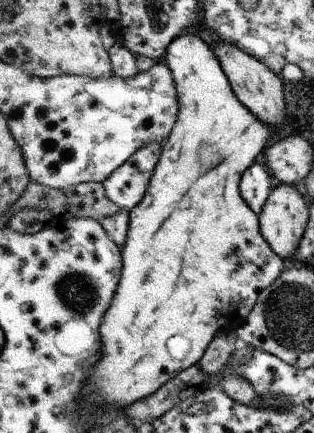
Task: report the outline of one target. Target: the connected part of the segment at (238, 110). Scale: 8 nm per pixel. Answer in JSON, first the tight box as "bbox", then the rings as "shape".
{"bbox":[76,33,284,417],"shape":[[[182,33],[178,35],[172,43],[168,44],[168,49],[163,58],[164,63],[170,68],[176,91],[179,97],[179,112],[176,123],[163,143],[160,159],[156,163],[154,173],[150,177],[148,189],[142,197],[142,201],[135,205],[129,211],[128,235],[126,235],[126,243],[121,248],[122,269],[119,276],[118,287],[116,293],[112,297],[109,310],[102,317],[102,325],[98,333],[100,333],[100,341],[102,341],[102,357],[100,361],[94,365],[90,371],[88,381],[84,383],[84,397],[80,401],[80,411],[76,417],[92,417],[86,407],[98,407],[102,403],[112,403],[114,407],[120,407],[121,410],[127,408],[131,403],[136,403],[144,397],[148,397],[156,393],[165,383],[174,379],[182,371],[186,371],[192,365],[197,365],[203,353],[206,351],[207,345],[218,331],[230,333],[242,326],[246,317],[250,315],[250,311],[254,309],[260,291],[264,291],[266,287],[270,287],[276,277],[282,273],[284,269],[283,259],[272,251],[266,239],[262,237],[259,229],[259,215],[246,205],[246,201],[240,195],[239,183],[242,174],[255,161],[258,153],[267,147],[267,142],[272,138],[275,130],[268,125],[264,125],[256,115],[247,107],[244,107],[240,100],[236,97],[228,77],[224,75],[220,61],[216,59],[212,46],[204,42],[198,35]]]}

